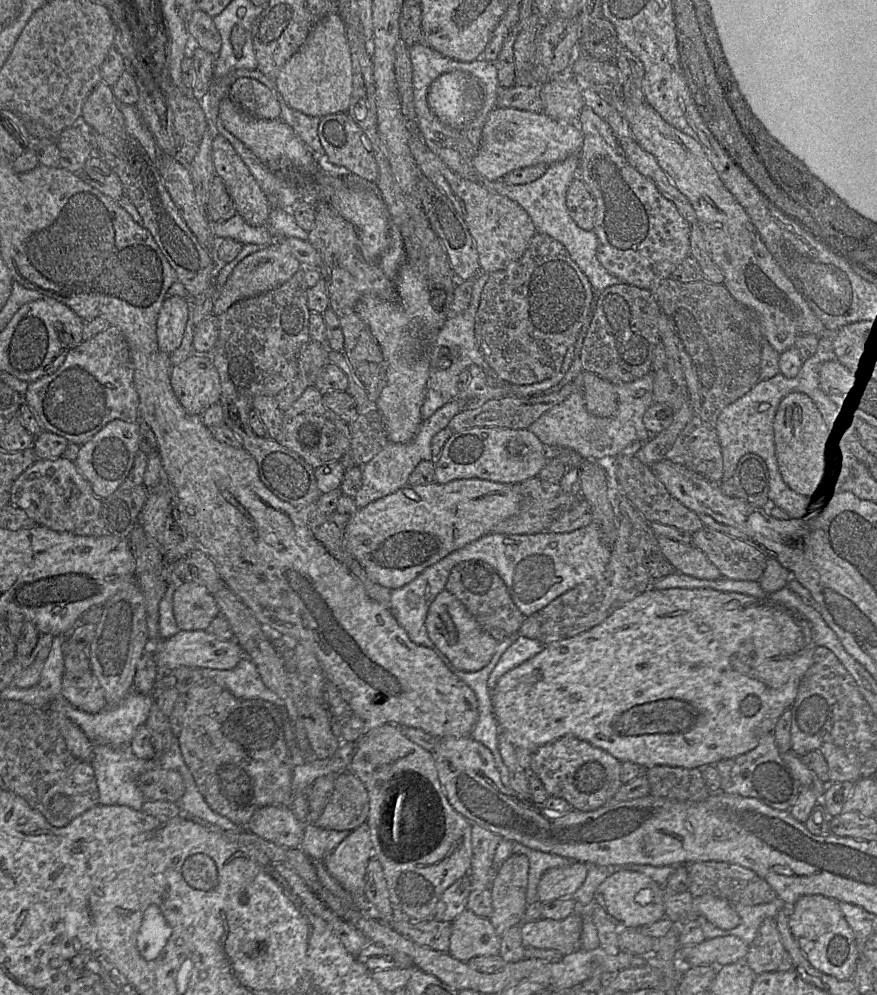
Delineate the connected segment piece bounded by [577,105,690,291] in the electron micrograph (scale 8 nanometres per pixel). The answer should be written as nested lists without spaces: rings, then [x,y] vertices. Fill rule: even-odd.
[[[584,106],[577,120],[584,143],[579,154],[578,176],[596,201],[594,233],[597,236],[597,258],[602,266],[622,284],[653,291],[664,279],[690,256],[690,225],[681,217],[675,205],[658,191],[657,187],[641,175],[628,162],[619,139],[607,122]]]

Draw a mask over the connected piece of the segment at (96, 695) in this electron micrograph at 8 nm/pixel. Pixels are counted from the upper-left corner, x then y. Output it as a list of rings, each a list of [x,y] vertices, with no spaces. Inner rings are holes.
[[[91,670],[81,677],[64,672],[61,696],[75,708],[87,713],[99,713],[107,708],[104,690]]]

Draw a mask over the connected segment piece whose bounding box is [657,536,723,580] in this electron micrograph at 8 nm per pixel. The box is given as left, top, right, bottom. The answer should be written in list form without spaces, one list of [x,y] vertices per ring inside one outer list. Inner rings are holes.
[[[657,536],[657,551],[670,562],[677,572],[705,580],[717,580],[723,577],[706,554],[693,544]]]

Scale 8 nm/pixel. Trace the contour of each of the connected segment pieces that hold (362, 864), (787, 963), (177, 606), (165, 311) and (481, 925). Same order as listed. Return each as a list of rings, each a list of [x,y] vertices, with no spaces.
[[[367,822],[361,824],[340,842],[324,859],[328,873],[343,889],[355,896],[365,896],[365,875],[373,847]]]
[[[766,918],[762,922],[745,960],[757,976],[768,972],[785,972],[793,968],[791,957],[781,941],[775,918]]]
[[[182,581],[176,585],[172,606],[180,630],[206,630],[212,619],[219,614],[219,607],[214,596],[205,586],[193,581]]]
[[[181,296],[165,299],[157,319],[159,349],[171,355],[180,345],[189,315],[187,301]]]
[[[465,909],[451,922],[448,953],[467,962],[477,956],[499,955],[500,936],[489,918]]]

